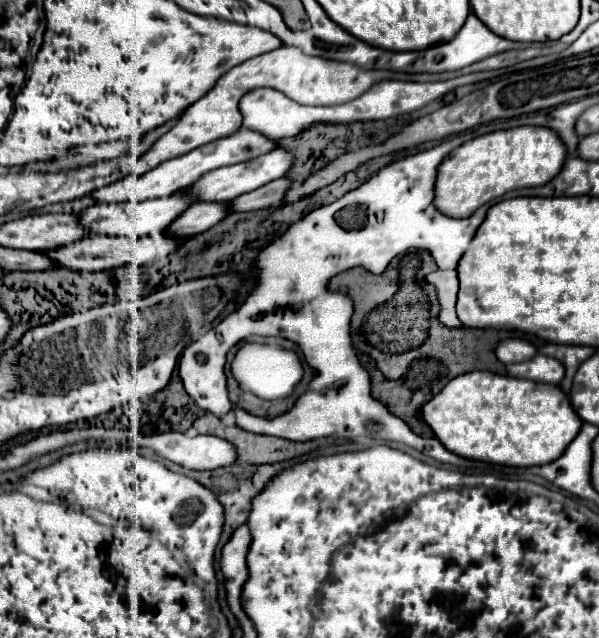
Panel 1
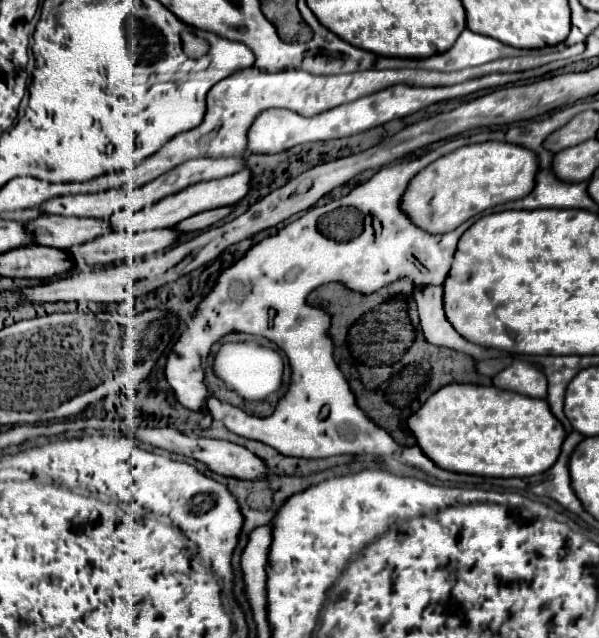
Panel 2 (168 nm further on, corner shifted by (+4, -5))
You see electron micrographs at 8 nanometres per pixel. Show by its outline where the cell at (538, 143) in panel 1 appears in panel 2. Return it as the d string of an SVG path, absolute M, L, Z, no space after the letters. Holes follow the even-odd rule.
M482 142L462 146L420 170L400 200L402 212L428 234L446 234L468 218L532 192L538 172L536 154L516 144Z

